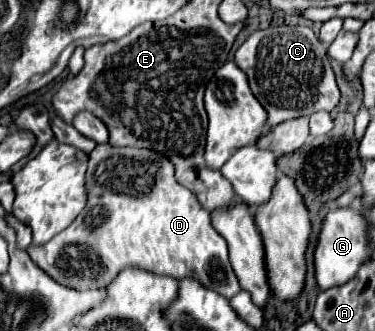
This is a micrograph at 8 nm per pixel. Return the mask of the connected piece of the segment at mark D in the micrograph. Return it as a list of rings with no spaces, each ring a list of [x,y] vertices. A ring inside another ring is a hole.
[[[53,118],[51,128],[55,138],[61,144],[75,146],[85,154],[89,154],[89,168],[85,178],[85,188],[89,196],[87,196],[85,208],[69,228],[65,228],[61,234],[49,240],[45,246],[31,244],[27,248],[27,254],[41,270],[45,270],[53,280],[75,290],[105,288],[125,266],[137,266],[153,274],[171,276],[177,280],[187,276],[197,278],[203,286],[213,288],[227,300],[241,290],[231,270],[231,264],[227,260],[225,238],[211,228],[209,212],[195,200],[193,192],[189,192],[175,180],[175,170],[173,170],[173,164],[167,160],[167,156],[161,156],[159,152],[139,150],[139,148],[115,148],[111,144],[95,146],[85,136],[81,136],[73,126],[65,126],[65,122],[57,118]]]

